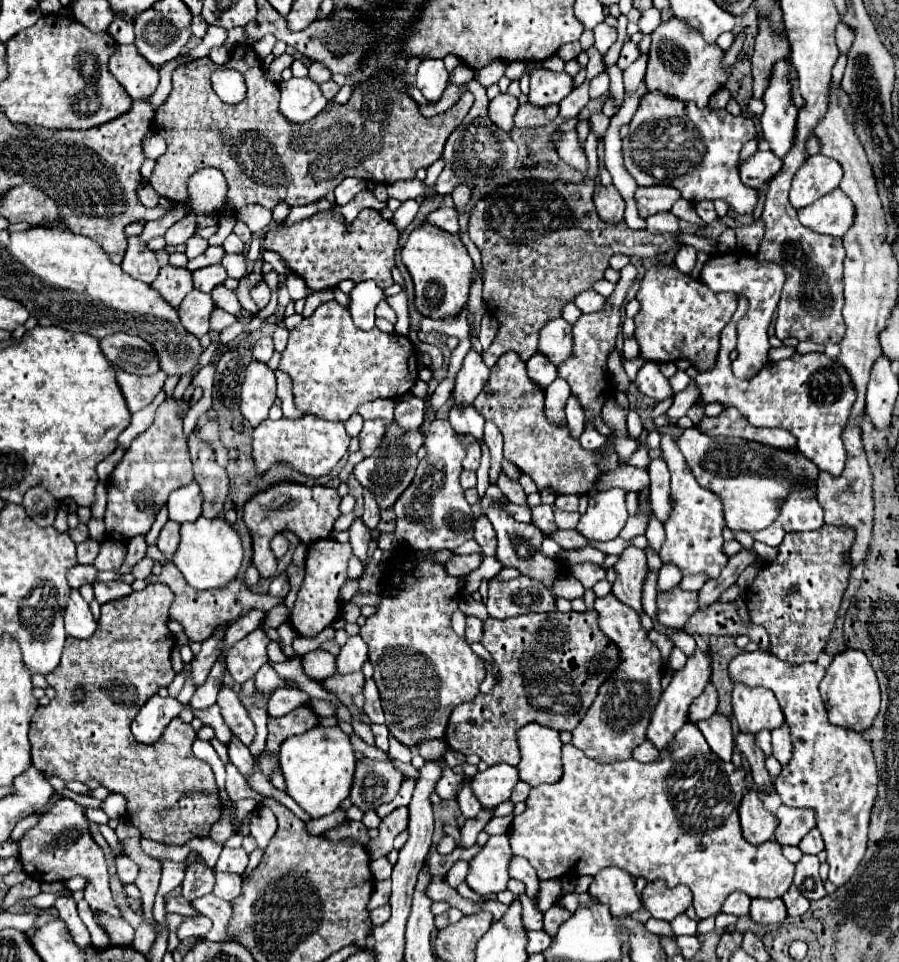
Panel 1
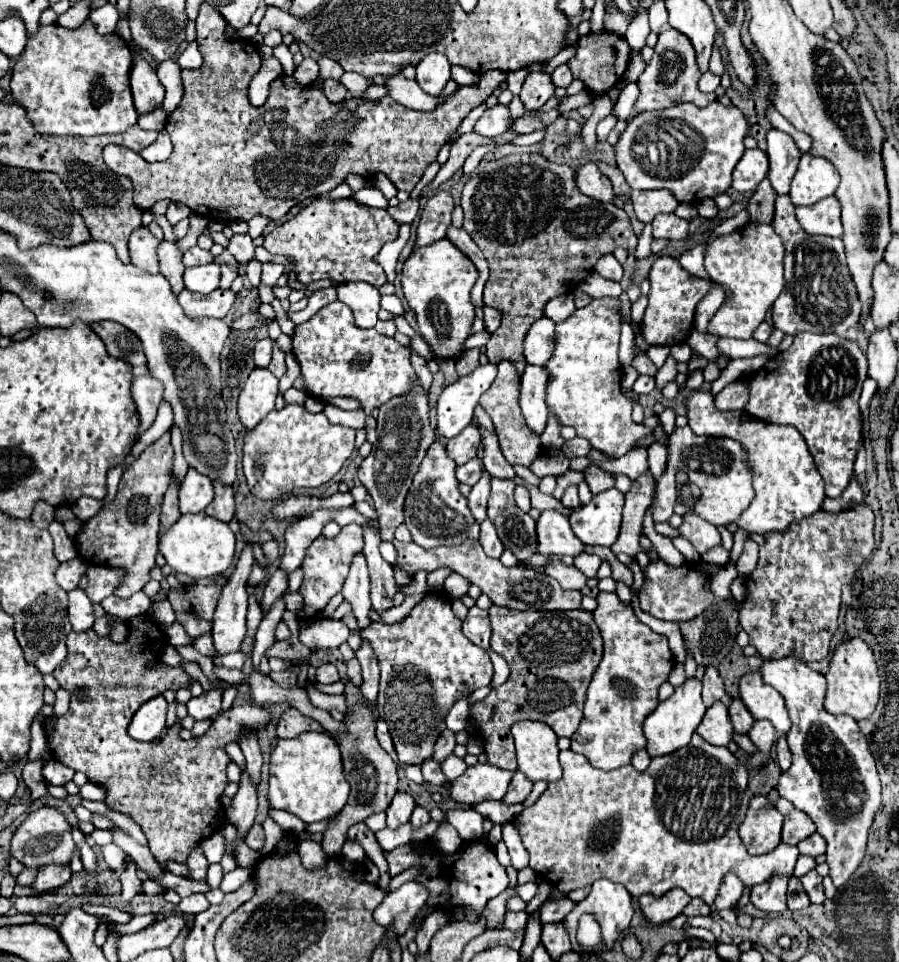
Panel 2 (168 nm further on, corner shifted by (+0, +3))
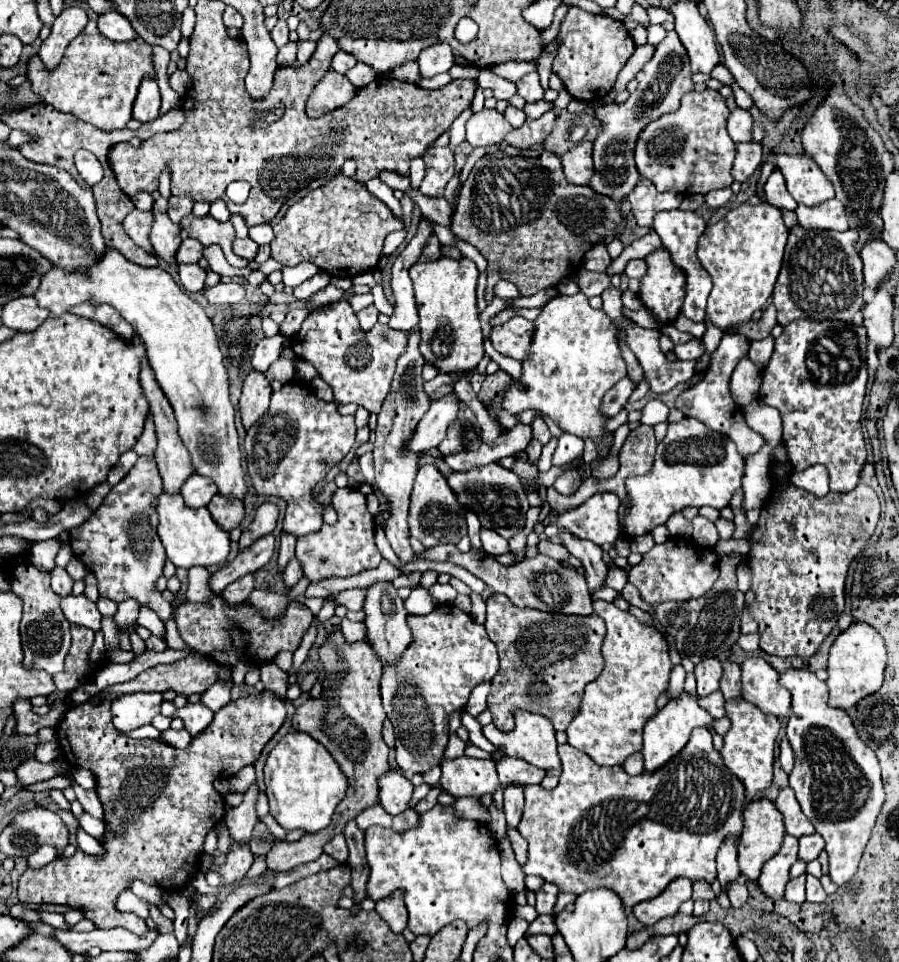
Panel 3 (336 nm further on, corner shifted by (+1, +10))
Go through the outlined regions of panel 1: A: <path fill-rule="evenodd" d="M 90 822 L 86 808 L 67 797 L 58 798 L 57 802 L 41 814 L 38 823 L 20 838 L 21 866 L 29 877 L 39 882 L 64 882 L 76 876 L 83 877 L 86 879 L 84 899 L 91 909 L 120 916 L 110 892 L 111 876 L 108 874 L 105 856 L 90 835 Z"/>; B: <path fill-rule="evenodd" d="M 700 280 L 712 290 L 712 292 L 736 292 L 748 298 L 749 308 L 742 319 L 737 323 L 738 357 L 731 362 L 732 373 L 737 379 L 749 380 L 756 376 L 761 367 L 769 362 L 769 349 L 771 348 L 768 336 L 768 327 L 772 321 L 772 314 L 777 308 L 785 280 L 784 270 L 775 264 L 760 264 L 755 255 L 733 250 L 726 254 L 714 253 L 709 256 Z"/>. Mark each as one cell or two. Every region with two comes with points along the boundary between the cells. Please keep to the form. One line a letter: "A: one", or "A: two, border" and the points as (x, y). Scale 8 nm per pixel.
A: one
B: one

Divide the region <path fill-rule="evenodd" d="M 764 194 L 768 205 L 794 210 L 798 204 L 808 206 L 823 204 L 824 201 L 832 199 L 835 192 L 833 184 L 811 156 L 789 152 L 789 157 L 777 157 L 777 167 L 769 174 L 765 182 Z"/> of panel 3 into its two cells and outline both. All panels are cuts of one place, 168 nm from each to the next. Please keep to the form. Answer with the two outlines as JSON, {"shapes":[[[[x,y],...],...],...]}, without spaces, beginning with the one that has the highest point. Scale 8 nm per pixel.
{"shapes":[[[[789,152],[789,157],[777,157],[776,168],[783,172],[787,192],[797,204],[815,206],[835,195],[833,184],[808,154]]],[[[779,168],[773,169],[769,174],[767,182],[765,182],[764,194],[768,205],[789,210],[798,207],[793,196],[787,192],[785,176],[783,176],[783,172]]]]}

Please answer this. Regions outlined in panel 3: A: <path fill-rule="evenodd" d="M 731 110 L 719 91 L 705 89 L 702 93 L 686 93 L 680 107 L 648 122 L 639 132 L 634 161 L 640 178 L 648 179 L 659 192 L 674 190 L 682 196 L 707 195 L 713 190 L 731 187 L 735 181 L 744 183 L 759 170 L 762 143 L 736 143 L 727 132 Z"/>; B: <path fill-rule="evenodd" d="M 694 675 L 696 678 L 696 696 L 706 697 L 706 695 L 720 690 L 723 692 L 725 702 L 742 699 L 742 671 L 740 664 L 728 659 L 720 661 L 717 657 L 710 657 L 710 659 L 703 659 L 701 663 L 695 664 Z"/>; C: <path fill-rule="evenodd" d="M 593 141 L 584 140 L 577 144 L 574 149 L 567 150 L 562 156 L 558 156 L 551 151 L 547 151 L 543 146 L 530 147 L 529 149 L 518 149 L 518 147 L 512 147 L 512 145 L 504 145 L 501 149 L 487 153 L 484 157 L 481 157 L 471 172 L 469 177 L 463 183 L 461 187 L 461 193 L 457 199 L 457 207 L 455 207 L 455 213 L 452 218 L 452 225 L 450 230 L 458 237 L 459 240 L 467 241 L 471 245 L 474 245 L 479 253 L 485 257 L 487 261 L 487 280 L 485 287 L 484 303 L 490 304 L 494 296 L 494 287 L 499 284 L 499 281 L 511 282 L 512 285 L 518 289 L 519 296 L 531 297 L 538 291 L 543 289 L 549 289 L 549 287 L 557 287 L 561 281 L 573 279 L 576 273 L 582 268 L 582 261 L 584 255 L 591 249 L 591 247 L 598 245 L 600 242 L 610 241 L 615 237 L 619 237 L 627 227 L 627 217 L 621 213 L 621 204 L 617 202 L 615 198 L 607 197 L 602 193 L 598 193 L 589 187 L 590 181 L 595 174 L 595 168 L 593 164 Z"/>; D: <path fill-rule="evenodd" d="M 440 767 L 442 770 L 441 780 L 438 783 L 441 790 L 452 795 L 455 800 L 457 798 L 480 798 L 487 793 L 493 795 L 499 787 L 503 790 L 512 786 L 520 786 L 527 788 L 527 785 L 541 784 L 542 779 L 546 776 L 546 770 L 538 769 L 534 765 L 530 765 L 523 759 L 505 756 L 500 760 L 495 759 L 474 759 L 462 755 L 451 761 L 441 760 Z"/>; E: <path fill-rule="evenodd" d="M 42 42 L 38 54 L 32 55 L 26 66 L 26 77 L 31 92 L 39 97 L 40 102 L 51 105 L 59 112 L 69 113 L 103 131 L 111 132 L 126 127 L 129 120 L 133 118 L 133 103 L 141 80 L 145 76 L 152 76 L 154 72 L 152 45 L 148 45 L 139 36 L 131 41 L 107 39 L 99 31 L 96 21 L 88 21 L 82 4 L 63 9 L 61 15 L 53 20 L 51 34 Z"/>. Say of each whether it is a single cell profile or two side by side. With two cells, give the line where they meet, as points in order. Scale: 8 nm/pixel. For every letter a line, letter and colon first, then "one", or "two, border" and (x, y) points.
A: two, border (736, 144), (736, 152), (730, 169), (730, 175), (733, 180)
B: two, border (722, 661), (722, 672), (719, 680), (720, 689)
C: two, border (560, 156), (564, 176), (574, 184), (587, 186)
D: two, border (496, 759), (495, 765), (500, 786)
E: two, border (88, 21), (64, 49), (60, 61), (53, 68), (47, 67), (38, 54)

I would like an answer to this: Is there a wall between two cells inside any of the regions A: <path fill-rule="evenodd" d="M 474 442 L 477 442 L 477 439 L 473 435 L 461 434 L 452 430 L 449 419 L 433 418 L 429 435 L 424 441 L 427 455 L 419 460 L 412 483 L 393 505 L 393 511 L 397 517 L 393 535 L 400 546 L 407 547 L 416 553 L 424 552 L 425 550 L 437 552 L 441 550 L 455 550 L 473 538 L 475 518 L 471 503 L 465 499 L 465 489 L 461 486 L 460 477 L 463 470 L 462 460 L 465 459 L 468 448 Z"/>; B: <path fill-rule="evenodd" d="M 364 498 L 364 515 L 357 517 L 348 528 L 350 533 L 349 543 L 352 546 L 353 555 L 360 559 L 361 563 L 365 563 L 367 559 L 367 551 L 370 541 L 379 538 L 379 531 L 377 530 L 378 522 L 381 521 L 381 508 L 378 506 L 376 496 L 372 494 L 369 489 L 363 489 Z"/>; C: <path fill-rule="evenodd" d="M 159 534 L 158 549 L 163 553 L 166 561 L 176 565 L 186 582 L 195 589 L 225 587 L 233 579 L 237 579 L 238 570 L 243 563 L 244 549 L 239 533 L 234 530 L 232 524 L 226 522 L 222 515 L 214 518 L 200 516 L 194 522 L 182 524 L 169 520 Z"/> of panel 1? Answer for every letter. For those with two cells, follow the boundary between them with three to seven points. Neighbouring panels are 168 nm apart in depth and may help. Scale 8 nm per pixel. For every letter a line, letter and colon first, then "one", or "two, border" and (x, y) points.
A: one
B: two, border (361, 517), (363, 522), (372, 531), (374, 538)
C: two, border (181, 524), (179, 542), (171, 561)

